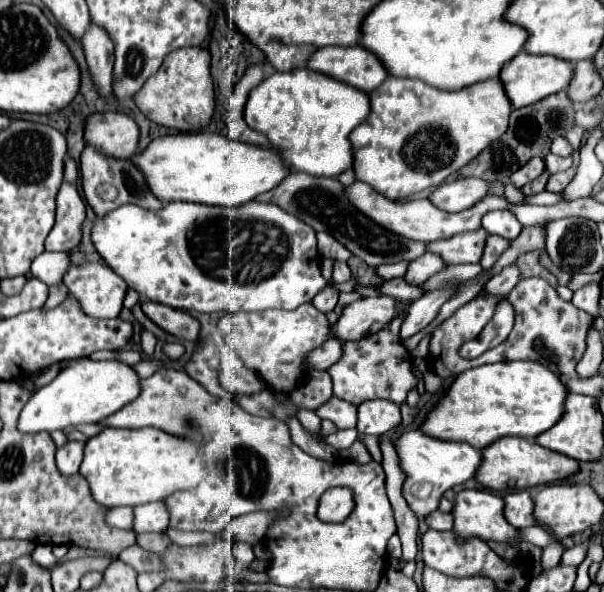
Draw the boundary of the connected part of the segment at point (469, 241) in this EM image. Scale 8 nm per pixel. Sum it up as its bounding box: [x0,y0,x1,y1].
[426,229,486,265]

